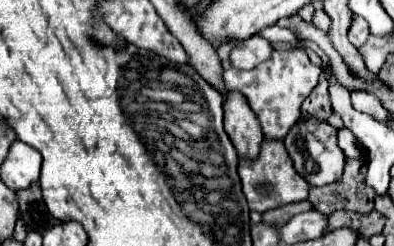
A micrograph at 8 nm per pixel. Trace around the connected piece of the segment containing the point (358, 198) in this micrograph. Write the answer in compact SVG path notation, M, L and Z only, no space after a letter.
M347 159L343 177L327 187L311 187L309 201L313 201L313 207L323 215L331 215L337 209L369 213L373 209L376 193L367 187L365 173L367 159Z

